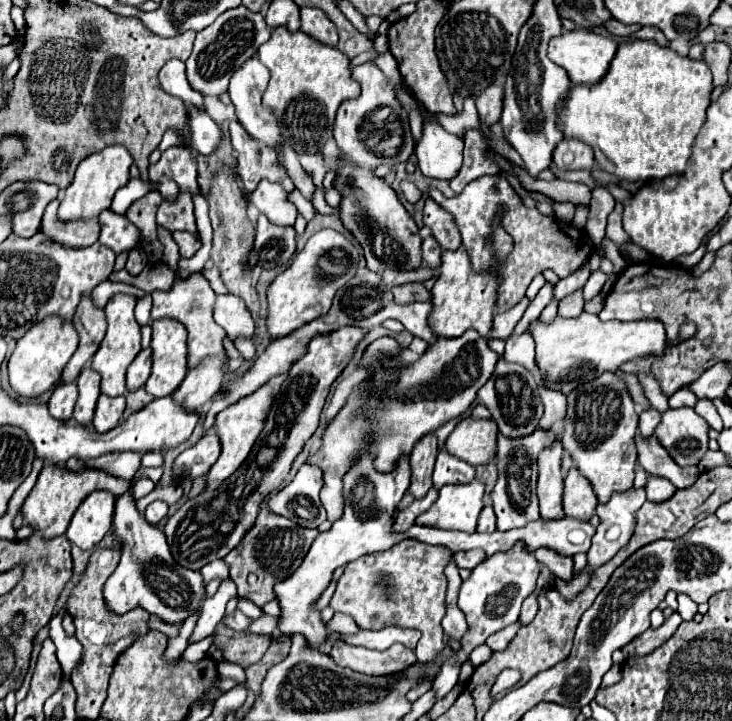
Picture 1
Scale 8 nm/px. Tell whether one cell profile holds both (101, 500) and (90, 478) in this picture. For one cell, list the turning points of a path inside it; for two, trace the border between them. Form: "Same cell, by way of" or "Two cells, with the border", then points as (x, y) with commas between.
Two cells, with the border (65, 534), (75, 511), (94, 490), (110, 491), (116, 498)

